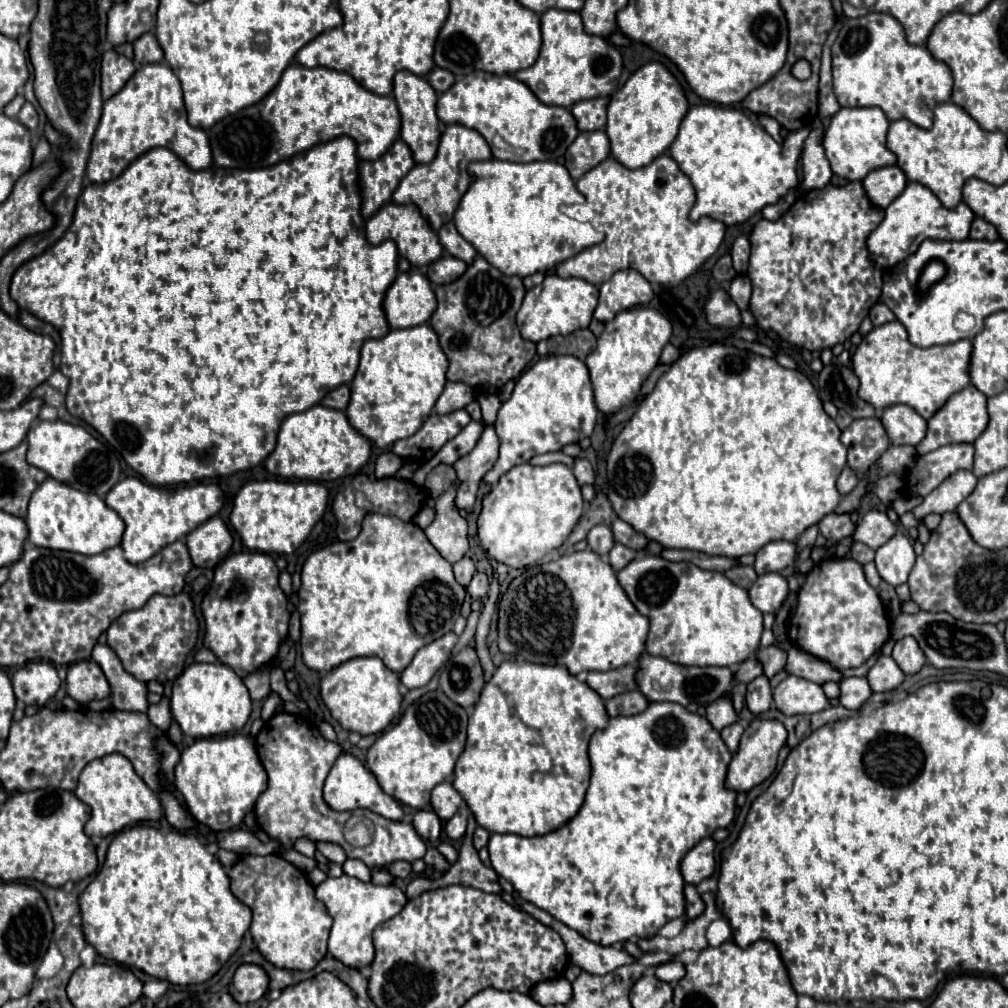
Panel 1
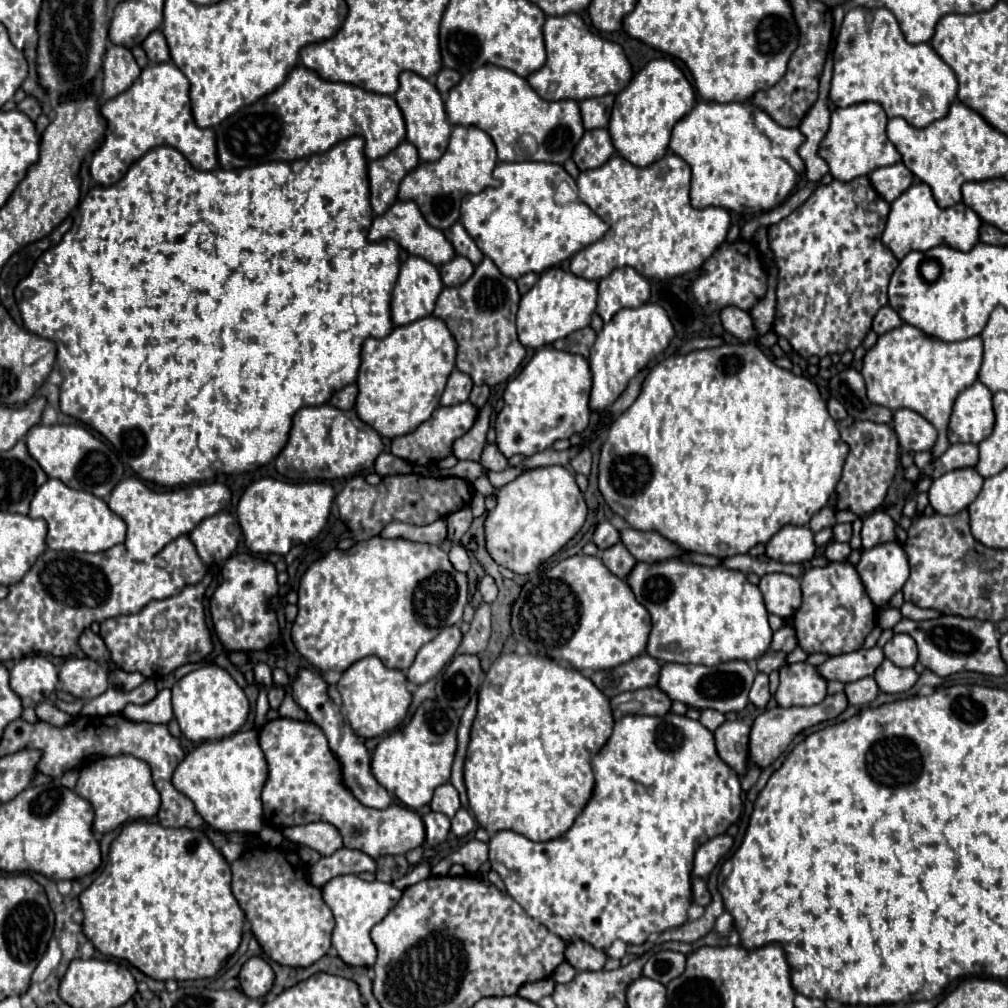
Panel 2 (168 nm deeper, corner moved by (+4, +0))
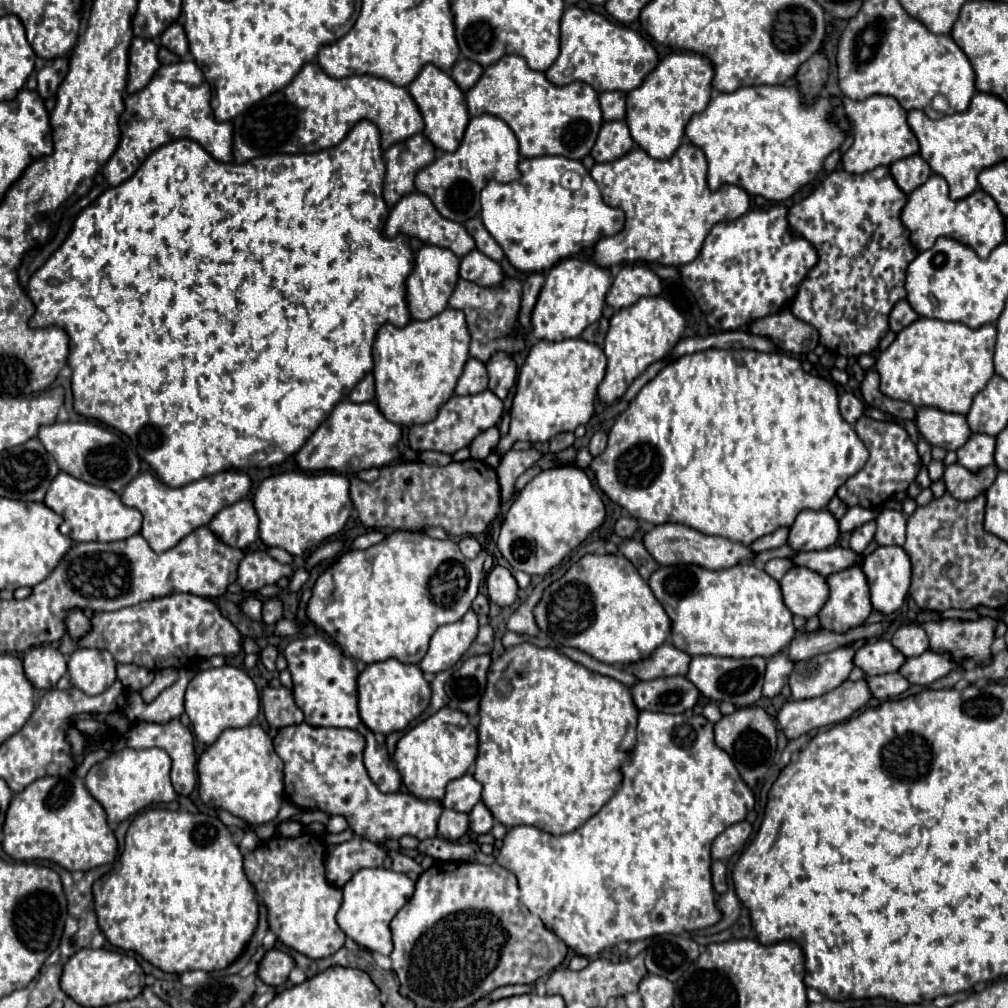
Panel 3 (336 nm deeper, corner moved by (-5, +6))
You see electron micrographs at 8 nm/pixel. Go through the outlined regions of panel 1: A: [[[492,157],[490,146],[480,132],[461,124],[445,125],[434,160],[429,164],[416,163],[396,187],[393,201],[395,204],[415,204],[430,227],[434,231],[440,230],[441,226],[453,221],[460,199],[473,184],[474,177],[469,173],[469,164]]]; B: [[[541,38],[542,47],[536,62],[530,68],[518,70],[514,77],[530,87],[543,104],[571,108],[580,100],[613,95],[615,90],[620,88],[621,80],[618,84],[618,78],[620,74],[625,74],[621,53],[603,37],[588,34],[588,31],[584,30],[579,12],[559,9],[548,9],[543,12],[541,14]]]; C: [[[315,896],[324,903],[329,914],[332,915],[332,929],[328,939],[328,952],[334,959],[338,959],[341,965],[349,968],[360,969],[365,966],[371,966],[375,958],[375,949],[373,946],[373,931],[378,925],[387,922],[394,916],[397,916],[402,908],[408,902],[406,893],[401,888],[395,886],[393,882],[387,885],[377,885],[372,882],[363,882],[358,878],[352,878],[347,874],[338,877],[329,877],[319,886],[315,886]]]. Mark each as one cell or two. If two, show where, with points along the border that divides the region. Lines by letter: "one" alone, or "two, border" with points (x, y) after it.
A: one
B: one
C: one

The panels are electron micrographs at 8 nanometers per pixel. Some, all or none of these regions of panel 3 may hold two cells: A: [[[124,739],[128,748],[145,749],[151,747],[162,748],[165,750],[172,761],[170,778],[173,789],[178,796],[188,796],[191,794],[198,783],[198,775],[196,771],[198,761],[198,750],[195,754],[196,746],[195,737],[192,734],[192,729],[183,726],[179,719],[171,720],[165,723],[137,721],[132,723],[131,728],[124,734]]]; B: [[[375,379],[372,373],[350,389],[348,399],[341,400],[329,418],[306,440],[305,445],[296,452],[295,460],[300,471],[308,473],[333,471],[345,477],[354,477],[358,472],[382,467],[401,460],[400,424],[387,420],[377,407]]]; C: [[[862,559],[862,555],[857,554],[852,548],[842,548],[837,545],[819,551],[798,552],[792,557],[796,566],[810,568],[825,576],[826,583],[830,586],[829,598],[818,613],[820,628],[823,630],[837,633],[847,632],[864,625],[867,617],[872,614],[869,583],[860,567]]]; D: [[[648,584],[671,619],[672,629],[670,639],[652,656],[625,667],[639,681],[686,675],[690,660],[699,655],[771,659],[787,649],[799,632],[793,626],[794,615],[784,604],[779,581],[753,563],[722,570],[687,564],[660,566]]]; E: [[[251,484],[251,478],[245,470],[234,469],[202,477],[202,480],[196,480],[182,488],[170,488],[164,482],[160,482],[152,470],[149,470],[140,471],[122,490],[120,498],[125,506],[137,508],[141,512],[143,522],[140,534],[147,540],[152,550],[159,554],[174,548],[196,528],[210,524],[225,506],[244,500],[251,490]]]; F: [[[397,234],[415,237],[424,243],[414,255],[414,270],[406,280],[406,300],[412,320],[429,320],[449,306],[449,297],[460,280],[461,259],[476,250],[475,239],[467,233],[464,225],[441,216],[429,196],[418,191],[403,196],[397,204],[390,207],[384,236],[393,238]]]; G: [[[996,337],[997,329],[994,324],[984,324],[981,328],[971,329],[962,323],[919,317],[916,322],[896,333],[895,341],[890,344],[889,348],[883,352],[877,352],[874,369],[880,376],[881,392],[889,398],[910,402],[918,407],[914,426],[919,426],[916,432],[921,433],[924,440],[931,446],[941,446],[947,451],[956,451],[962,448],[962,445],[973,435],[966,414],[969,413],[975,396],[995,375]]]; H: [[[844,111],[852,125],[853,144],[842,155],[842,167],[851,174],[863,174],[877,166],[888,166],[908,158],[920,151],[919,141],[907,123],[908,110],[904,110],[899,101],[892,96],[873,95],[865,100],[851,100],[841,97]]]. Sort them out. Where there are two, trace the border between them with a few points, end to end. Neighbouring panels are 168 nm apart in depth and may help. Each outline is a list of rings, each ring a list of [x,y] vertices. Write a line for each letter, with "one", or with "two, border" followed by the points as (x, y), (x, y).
A: one
B: two, border (347, 399), (353, 402), (374, 401)
C: two, border (859, 566), (854, 565), (831, 573), (826, 577)
D: two, border (669, 640), (680, 649), (691, 657)
E: one
F: two, border (424, 245), (429, 243), (447, 247), (460, 259)
G: two, border (918, 407), (938, 407), (943, 411), (953, 411), (965, 415)
H: one

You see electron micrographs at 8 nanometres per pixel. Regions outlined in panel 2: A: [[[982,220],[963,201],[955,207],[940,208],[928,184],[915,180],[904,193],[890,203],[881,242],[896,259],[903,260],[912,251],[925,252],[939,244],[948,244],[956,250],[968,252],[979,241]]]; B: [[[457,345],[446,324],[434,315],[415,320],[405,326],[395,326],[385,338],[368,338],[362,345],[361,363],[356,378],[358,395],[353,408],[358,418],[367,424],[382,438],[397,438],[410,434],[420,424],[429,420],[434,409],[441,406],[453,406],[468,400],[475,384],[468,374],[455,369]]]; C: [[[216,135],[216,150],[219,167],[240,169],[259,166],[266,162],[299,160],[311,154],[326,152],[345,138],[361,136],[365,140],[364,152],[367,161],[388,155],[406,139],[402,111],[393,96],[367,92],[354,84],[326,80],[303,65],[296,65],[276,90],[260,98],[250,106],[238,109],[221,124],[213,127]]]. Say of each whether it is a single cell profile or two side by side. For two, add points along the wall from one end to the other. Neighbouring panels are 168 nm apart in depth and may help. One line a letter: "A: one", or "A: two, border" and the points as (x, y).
A: one
B: two, border (454, 368), (447, 377), (439, 398), (440, 404)
C: one

